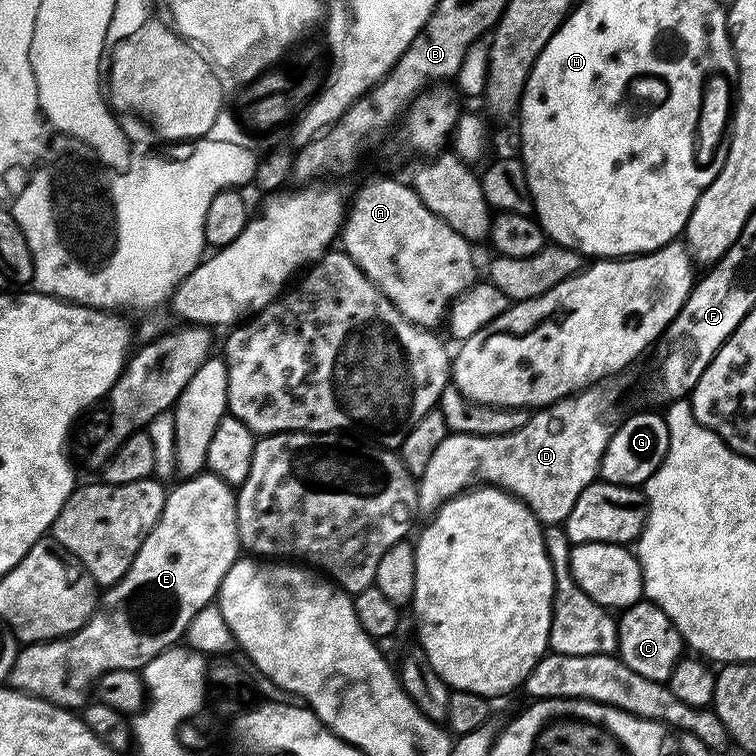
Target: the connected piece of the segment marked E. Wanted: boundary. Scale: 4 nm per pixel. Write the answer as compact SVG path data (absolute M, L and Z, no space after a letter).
M203 471L199 476L184 478L179 481L181 484L176 489L169 491L164 497L164 509L158 518L158 522L154 526L154 530L150 530L150 534L146 534L146 542L142 542L142 546L138 550L138 554L134 558L134 562L130 562L130 570L119 580L117 584L111 585L107 589L108 592L99 597L98 607L93 612L92 617L83 624L77 632L71 632L68 636L62 636L59 640L45 640L38 644L24 644L17 651L14 658L14 666L10 670L7 683L15 688L17 692L26 692L30 696L37 696L46 702L50 702L59 708L67 708L69 710L83 709L84 705L89 703L90 689L95 685L96 679L102 674L106 674L110 670L142 670L146 666L146 662L150 662L150 658L154 658L158 654L162 654L167 648L173 647L177 643L176 640L187 633L190 622L194 618L194 614L198 614L198 610L202 610L207 604L213 603L217 599L220 587L222 586L222 578L226 578L226 570L230 570L230 566L234 566L234 562L241 559L242 549L240 539L238 538L238 514L236 513L236 492L233 485L226 483L220 476L216 476L213 472Z

